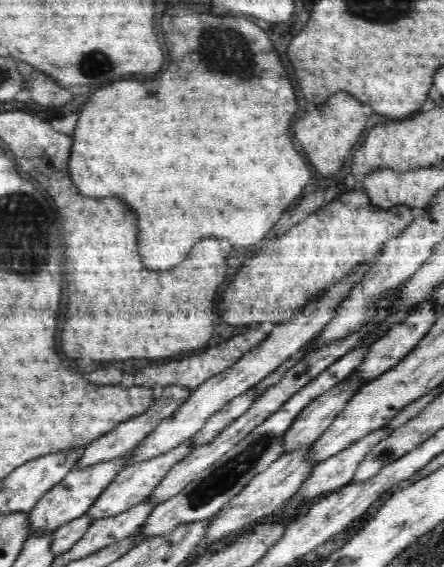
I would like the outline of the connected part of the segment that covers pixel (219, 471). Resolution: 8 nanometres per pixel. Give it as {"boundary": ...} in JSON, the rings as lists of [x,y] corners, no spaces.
{"boundary":[[[366,344],[359,348],[350,350],[346,355],[343,355],[338,361],[329,365],[324,371],[321,371],[310,383],[301,387],[282,407],[267,417],[258,427],[255,427],[238,445],[235,445],[228,453],[225,453],[218,461],[215,461],[208,469],[201,471],[192,484],[186,485],[182,489],[182,493],[178,496],[168,499],[166,503],[160,503],[153,510],[153,513],[148,517],[148,520],[140,527],[140,535],[134,541],[134,546],[138,542],[146,538],[161,536],[176,529],[178,525],[186,525],[186,523],[194,523],[194,521],[204,521],[216,516],[222,507],[244,487],[248,485],[253,477],[258,473],[262,473],[271,463],[274,463],[282,455],[282,445],[284,445],[284,435],[286,431],[292,427],[294,419],[306,405],[325,391],[332,389],[342,380],[346,380],[358,365],[362,363],[362,359],[366,357],[368,349],[371,345]]]}

